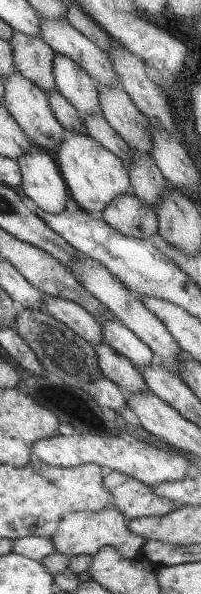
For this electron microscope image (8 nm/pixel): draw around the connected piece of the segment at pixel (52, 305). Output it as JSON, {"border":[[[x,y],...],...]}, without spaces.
{"border":[[[46,295],[43,311],[49,313],[55,320],[63,322],[77,335],[82,336],[87,343],[94,345],[103,342],[103,328],[100,321],[77,303]]]}

